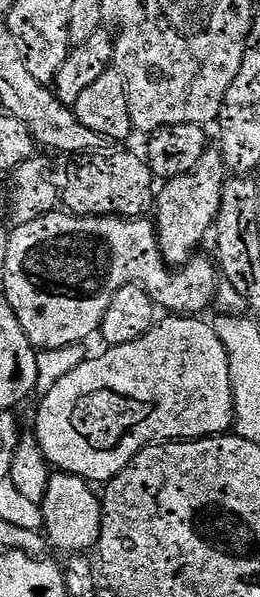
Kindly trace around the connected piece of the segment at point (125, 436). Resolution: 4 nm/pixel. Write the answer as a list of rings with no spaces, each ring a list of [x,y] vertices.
[[[176,314],[174,317],[165,317],[169,319],[160,318],[156,322],[155,326],[152,328],[147,335],[143,335],[140,339],[129,341],[128,344],[114,344],[111,345],[108,349],[108,352],[105,353],[103,357],[100,357],[96,360],[85,360],[83,364],[78,365],[72,372],[69,372],[65,377],[61,377],[60,380],[57,380],[54,384],[50,386],[51,392],[43,399],[43,404],[39,407],[39,432],[37,432],[37,438],[40,445],[43,447],[43,451],[46,455],[47,462],[52,468],[58,469],[60,472],[67,472],[73,475],[79,475],[81,478],[90,481],[92,484],[103,485],[110,484],[112,479],[116,479],[120,473],[133,462],[140,453],[142,453],[145,448],[150,447],[156,443],[165,443],[168,441],[186,441],[189,439],[206,439],[209,435],[221,435],[232,430],[233,424],[236,422],[236,405],[235,405],[235,390],[231,385],[231,379],[233,376],[233,362],[227,356],[227,351],[225,345],[221,343],[221,338],[214,332],[212,324],[203,317],[188,317],[186,314]]]

